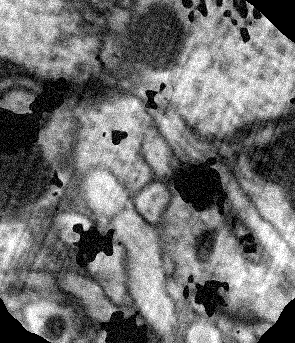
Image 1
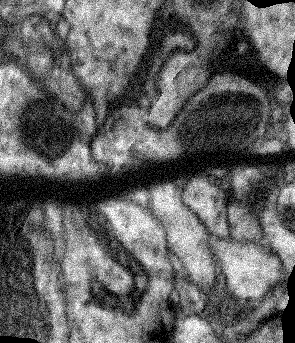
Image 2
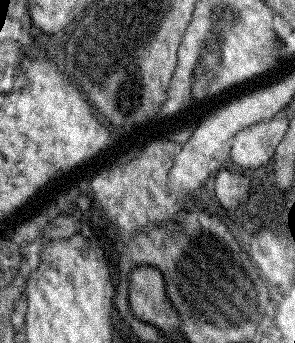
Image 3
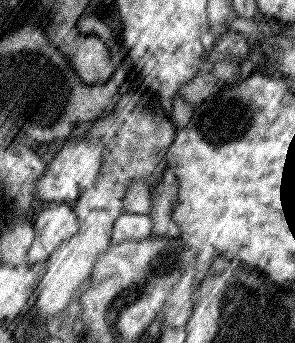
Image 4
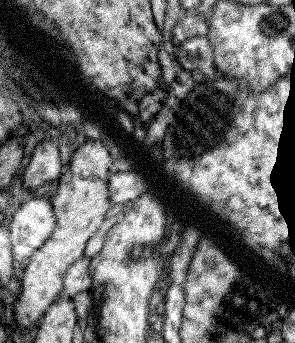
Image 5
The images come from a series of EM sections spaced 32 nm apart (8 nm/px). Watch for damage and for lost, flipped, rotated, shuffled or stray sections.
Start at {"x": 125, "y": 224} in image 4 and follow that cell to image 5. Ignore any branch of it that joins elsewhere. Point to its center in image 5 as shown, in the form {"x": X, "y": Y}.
{"x": 128, "y": 186}

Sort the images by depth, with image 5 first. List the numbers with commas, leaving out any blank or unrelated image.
5, 3, 1, 4, 2

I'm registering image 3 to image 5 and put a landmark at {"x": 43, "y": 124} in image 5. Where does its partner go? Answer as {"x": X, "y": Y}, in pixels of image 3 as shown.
{"x": 228, "y": 222}

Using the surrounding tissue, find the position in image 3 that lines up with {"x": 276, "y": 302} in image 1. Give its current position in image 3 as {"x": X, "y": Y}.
{"x": 250, "y": 21}

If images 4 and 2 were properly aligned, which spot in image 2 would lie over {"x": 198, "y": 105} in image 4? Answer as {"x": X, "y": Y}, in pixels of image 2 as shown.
{"x": 69, "y": 113}

